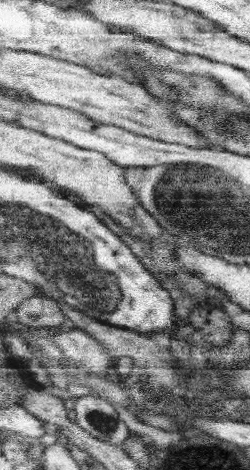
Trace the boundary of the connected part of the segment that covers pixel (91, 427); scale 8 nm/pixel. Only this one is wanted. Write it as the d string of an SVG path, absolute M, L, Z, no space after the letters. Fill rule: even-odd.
M87 395L76 401L74 418L93 437L123 445L130 436L129 425L121 419L119 411L107 401L93 395Z

